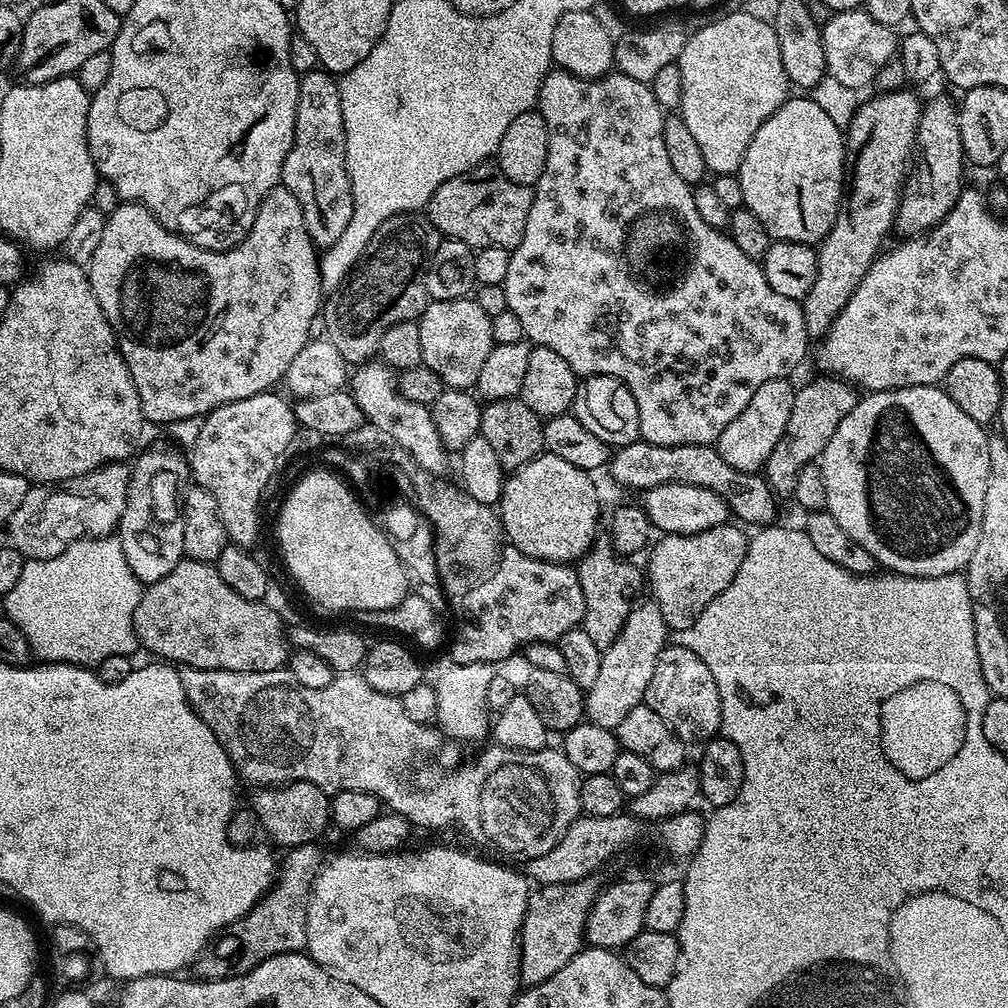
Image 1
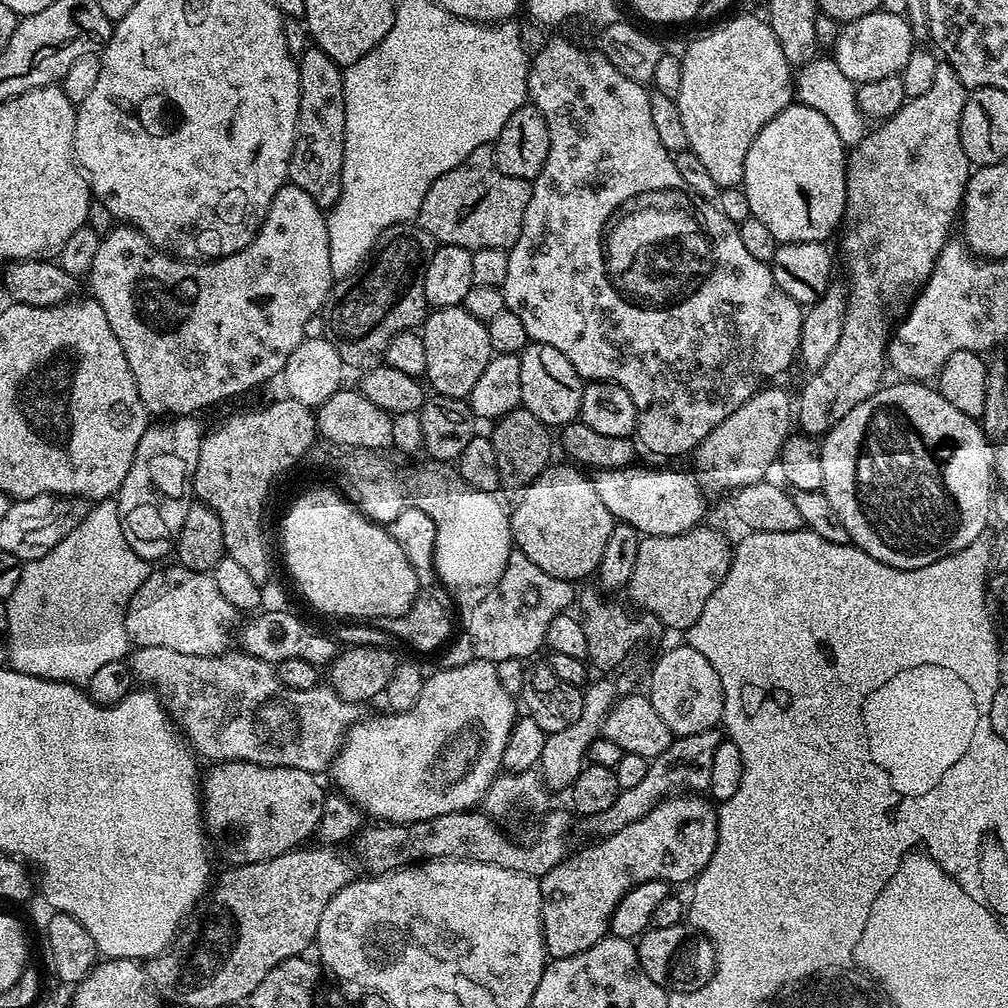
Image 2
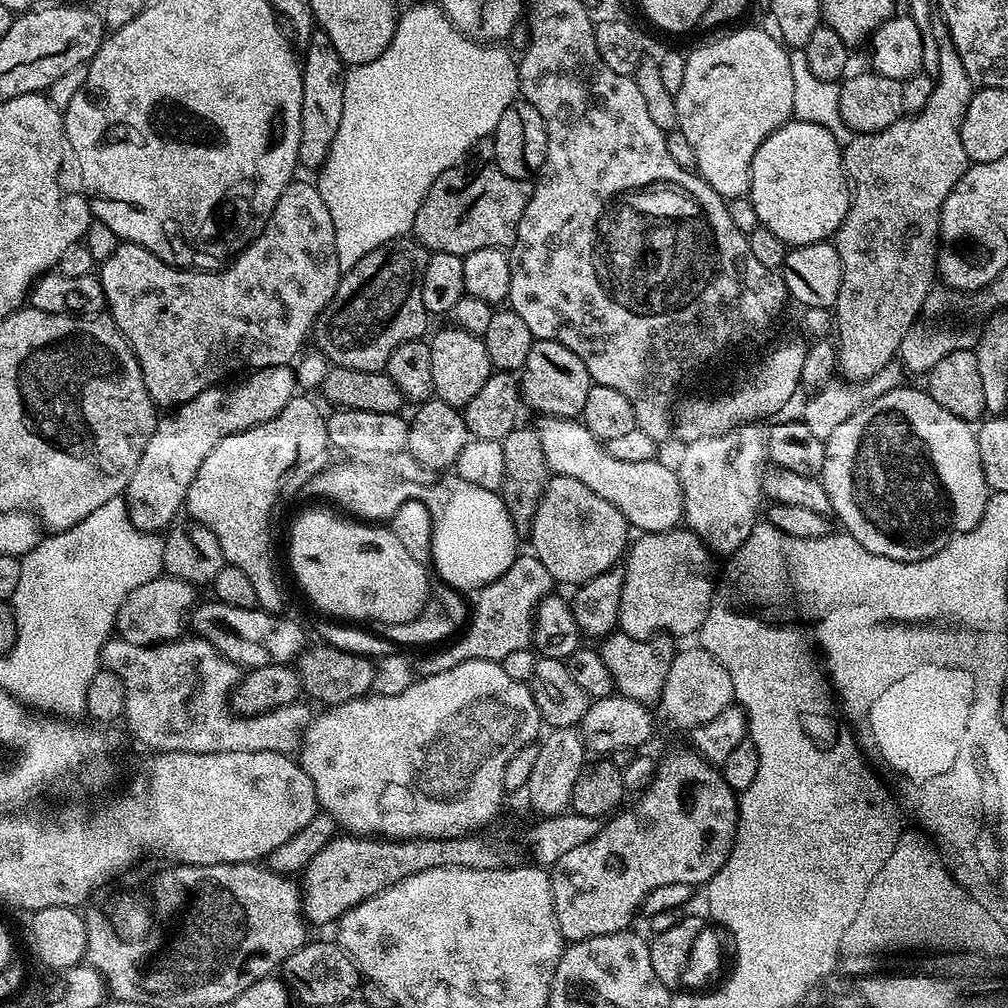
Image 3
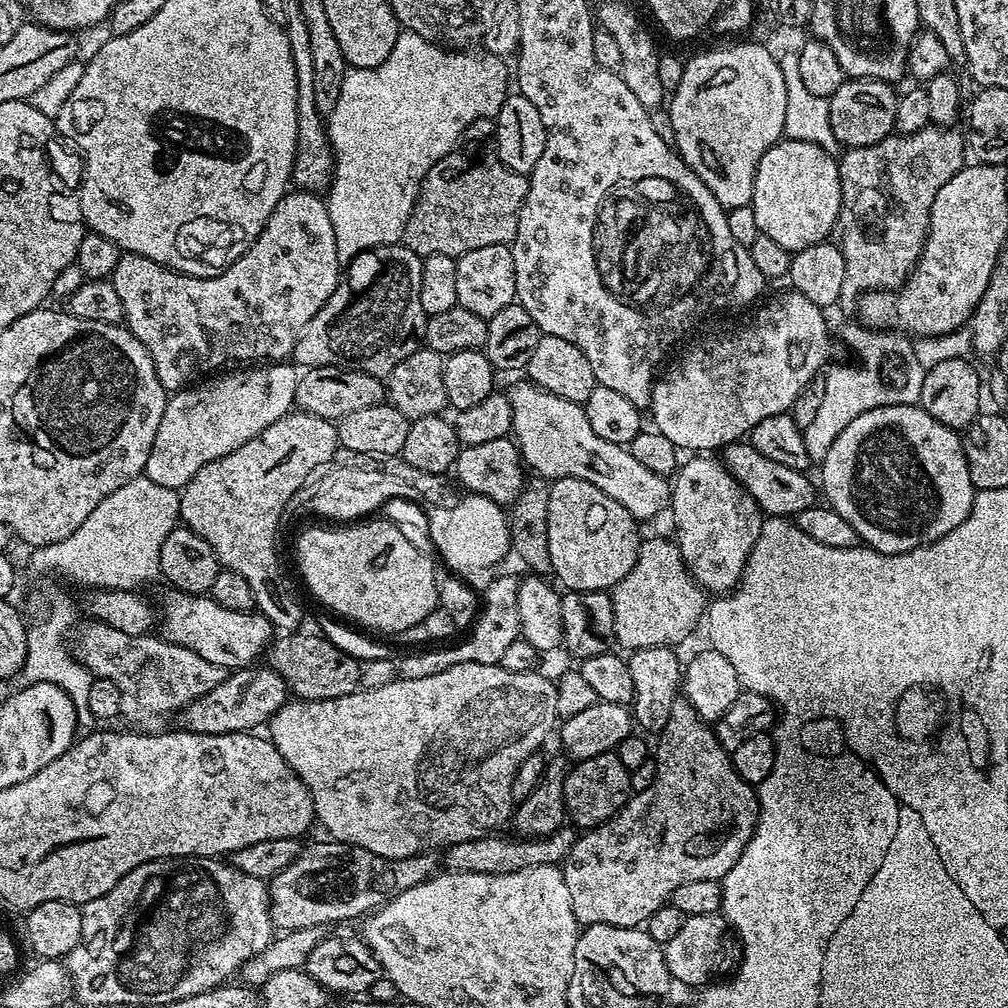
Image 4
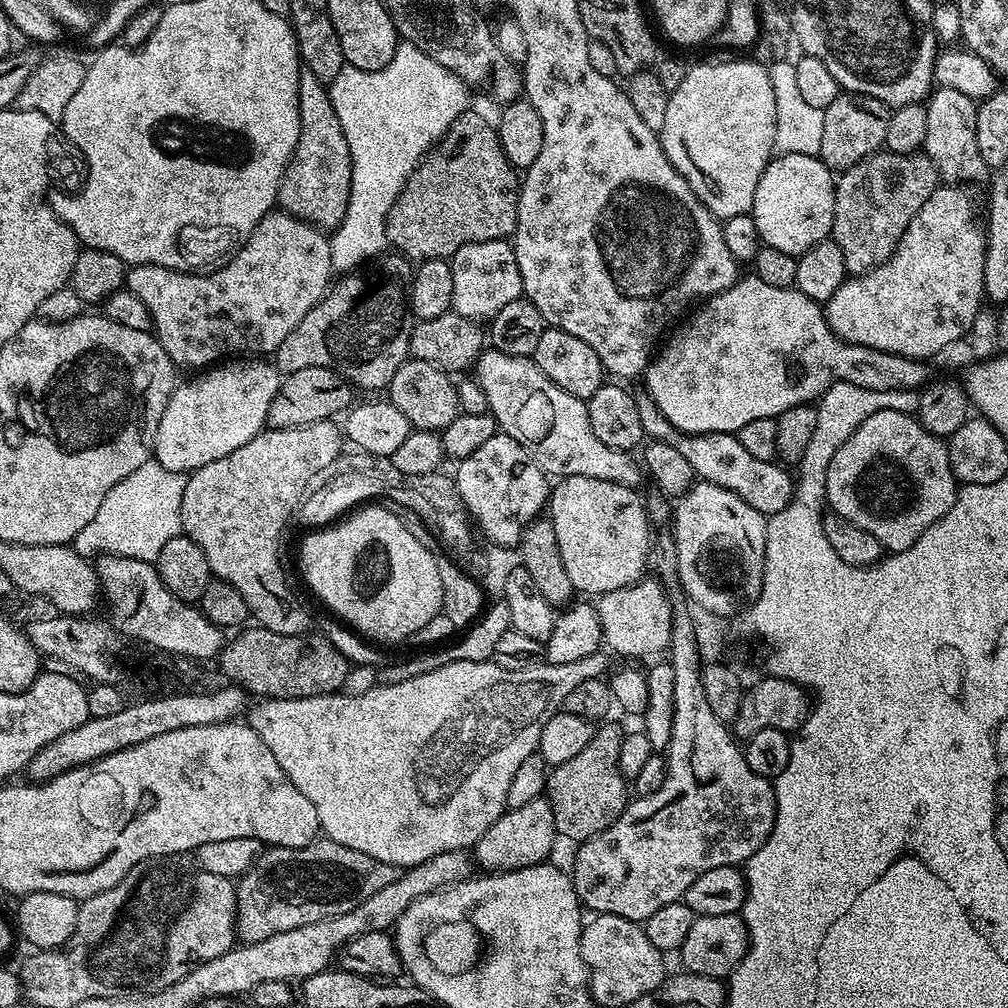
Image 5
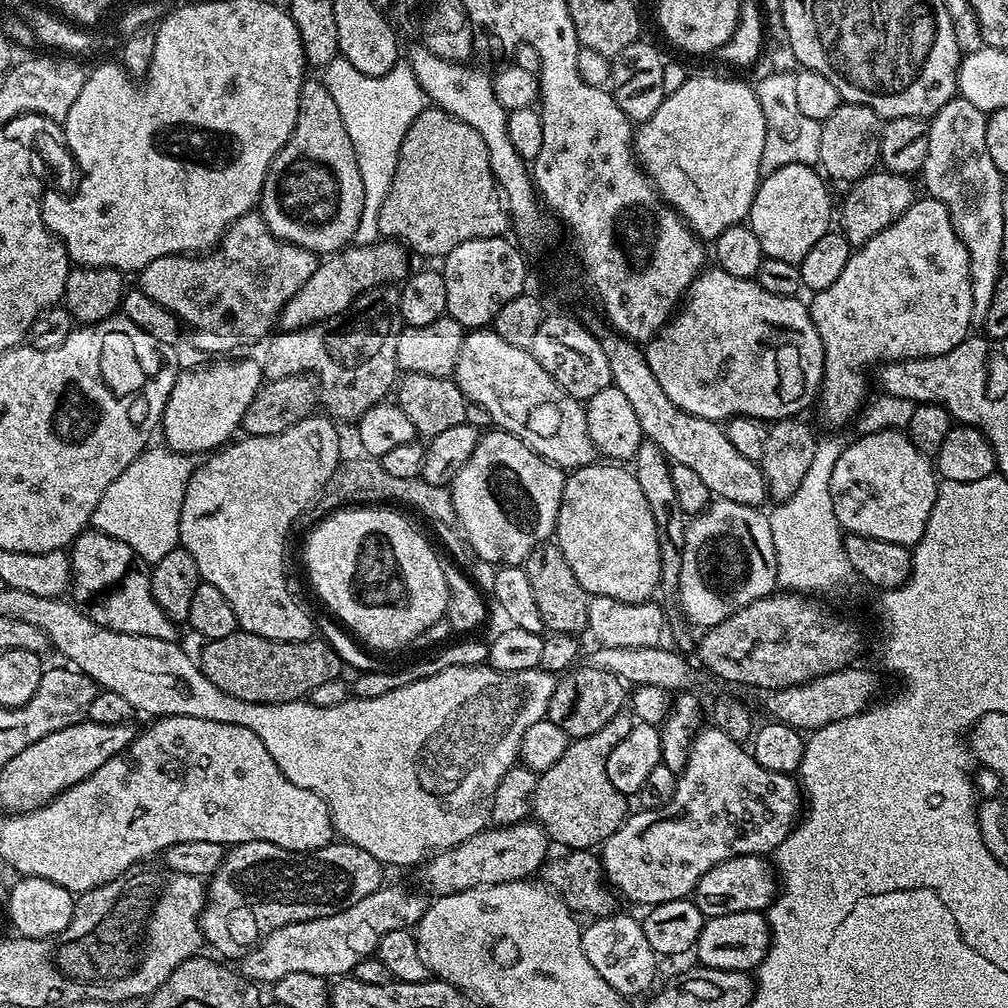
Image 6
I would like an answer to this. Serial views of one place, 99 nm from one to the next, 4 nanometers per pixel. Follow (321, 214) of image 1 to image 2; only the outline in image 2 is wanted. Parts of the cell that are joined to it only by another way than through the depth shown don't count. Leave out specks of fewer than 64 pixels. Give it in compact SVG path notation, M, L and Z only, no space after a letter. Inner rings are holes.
M308 46L298 56L298 82L300 105L296 115L296 141L288 163L288 180L306 190L318 207L331 210L340 197L340 171L344 157L344 73L341 65L330 58L330 54L321 48Z

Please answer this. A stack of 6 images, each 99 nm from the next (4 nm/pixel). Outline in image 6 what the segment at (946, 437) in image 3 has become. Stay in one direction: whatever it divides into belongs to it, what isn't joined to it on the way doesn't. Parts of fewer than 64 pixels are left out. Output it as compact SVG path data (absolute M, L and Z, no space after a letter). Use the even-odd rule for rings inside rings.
M884 426L879 430L872 430L869 436L860 436L857 440L853 439L848 447L842 450L842 454L834 462L834 470L830 474L830 502L834 502L834 514L838 518L840 527L845 533L853 532L854 534L862 534L866 538L878 538L886 542L914 546L922 538L922 534L926 530L926 522L936 505L938 473L933 461L930 459L929 453L918 450L918 446L914 446L914 442L903 431L896 431L900 430L892 426Z

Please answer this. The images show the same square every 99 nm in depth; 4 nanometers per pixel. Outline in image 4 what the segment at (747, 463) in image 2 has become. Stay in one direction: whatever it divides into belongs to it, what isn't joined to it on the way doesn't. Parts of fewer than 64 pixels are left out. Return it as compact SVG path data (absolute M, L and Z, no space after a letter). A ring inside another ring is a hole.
M696 454L688 459L692 460L686 461L685 464L683 461L679 465L670 484L670 513L672 512L673 526L680 531L680 553L690 574L700 583L705 593L727 594L742 578L744 567L750 558L750 550L754 550L754 542L760 533L762 513L756 499L732 477L731 472L719 459L708 454Z

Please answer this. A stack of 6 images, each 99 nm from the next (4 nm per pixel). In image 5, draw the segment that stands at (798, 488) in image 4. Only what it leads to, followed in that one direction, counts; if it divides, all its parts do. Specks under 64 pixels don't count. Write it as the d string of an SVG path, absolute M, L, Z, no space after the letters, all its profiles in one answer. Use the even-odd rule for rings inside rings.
M646 394L636 396L636 405L645 437L674 446L674 450L680 451L686 457L686 462L690 462L703 483L730 490L730 494L742 498L746 506L754 506L754 510L766 518L778 514L778 510L786 510L794 495L794 476L788 473L791 471L783 463L754 458L746 451L746 446L742 446L739 435L730 432L706 432L703 436L687 436L685 432L679 432L670 426L670 422L666 422L662 410L658 410L658 406L654 406Z

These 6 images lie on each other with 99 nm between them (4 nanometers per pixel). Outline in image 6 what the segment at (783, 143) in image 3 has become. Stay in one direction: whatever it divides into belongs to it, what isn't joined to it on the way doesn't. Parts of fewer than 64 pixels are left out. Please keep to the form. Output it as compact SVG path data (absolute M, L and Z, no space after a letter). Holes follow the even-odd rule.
M810 164L782 166L782 170L769 172L761 179L747 223L754 234L758 234L765 256L799 264L802 258L806 258L810 246L830 231L834 224L834 208L832 212L832 196L824 183L825 177Z

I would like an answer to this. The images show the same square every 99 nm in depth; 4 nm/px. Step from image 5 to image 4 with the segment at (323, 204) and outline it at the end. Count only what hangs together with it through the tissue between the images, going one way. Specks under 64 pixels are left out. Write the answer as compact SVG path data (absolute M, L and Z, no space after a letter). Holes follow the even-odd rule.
M296 6L289 7L288 13L290 22L286 31L298 86L298 134L291 183L305 192L324 194L332 187L332 169L336 166L336 160L332 157L332 143L328 137L325 117L314 106L314 61L310 55L310 34L306 31L306 18L302 18L300 9Z

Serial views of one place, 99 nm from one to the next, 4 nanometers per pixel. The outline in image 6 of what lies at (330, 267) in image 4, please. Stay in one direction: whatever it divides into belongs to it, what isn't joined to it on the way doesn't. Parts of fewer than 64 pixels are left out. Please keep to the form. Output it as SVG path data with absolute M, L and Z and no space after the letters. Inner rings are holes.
M253 210L246 213L242 218L235 220L232 225L230 225L227 232L225 232L222 239L220 239L220 243L207 254L163 256L154 262L150 262L150 266L141 268L138 273L138 279L140 279L140 281L138 281L138 287L140 291L146 294L146 298L154 298L154 302L158 302L158 306L162 306L166 310L173 312L173 314L176 315L177 320L180 321L185 329L192 328L192 344L198 351L216 352L212 354L228 354L231 353L228 352L231 348L236 348L239 344L248 344L251 340L262 339L261 341L263 341L265 337L277 327L280 311L284 309L286 302L290 302L290 298L294 298L294 294L298 294L298 290L302 290L302 286L306 286L306 278L310 278L310 274L314 274L317 263L317 253L306 250L302 246L287 244L284 240L278 239L278 237L266 226L266 222L260 217L259 211Z

